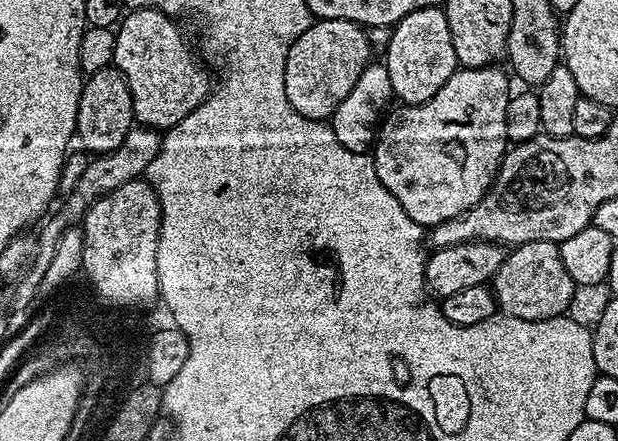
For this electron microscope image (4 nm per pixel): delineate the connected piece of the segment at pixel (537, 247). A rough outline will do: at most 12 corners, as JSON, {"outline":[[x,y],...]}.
{"outline":[[559,244],[504,254],[496,308],[525,321],[567,315],[575,288]]}

